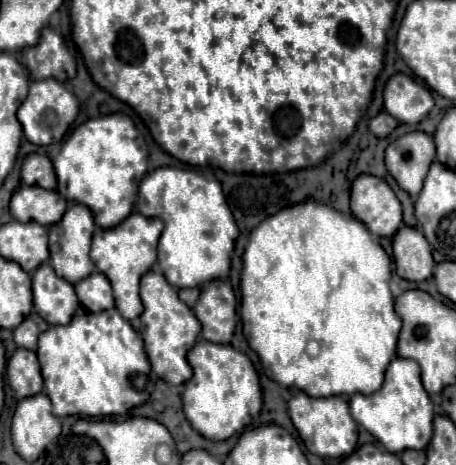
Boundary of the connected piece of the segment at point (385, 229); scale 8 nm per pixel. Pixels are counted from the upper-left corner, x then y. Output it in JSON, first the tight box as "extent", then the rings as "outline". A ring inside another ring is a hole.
{"extent":[350,174,402,238],"outline":[[[362,174],[350,192],[352,214],[380,238],[394,238],[402,226],[402,206],[386,180]]]}

